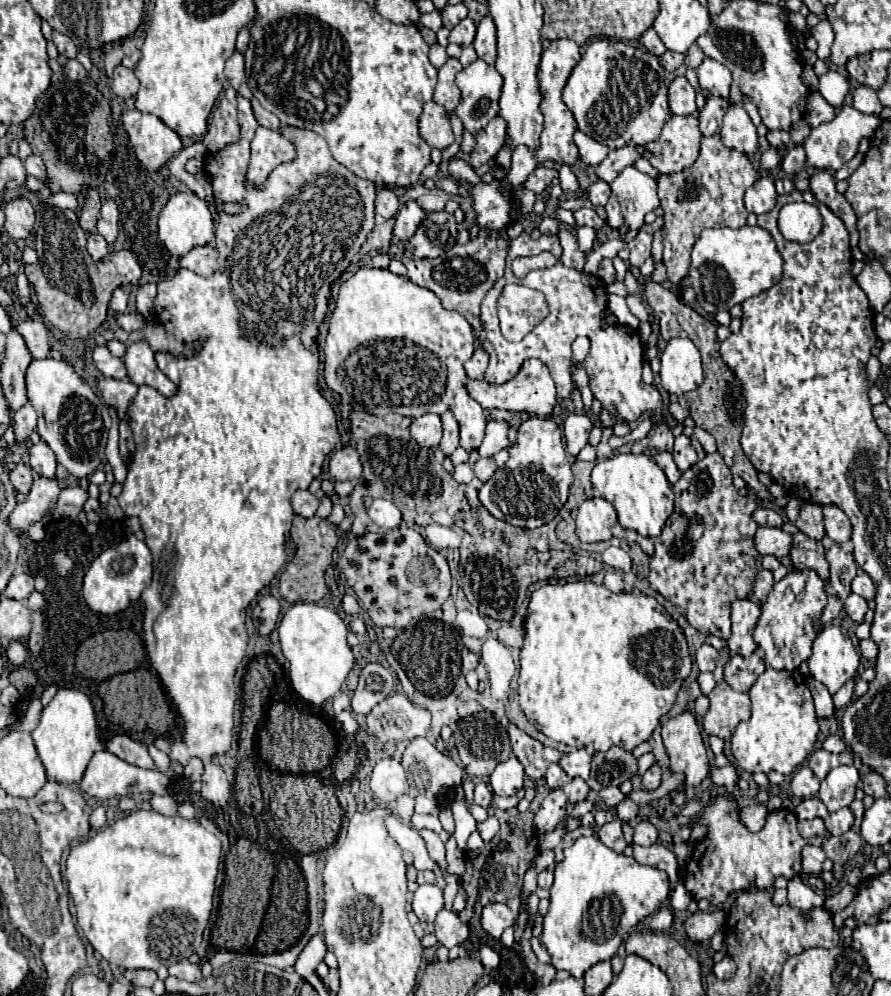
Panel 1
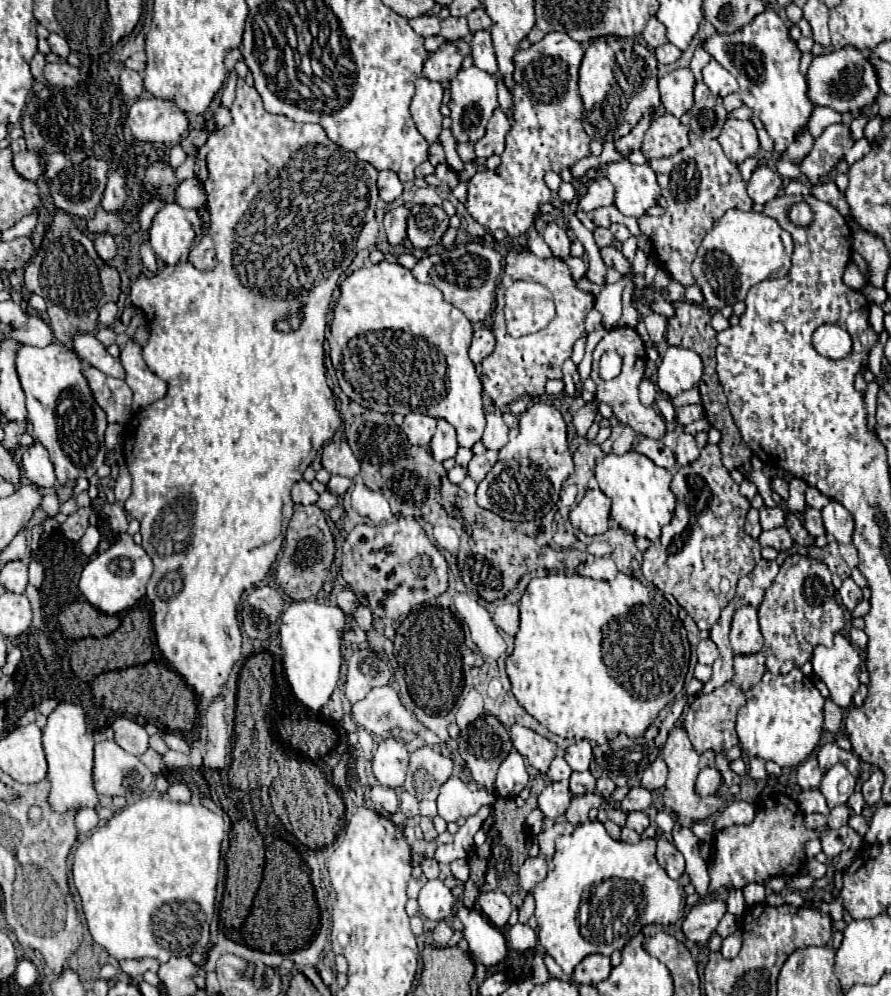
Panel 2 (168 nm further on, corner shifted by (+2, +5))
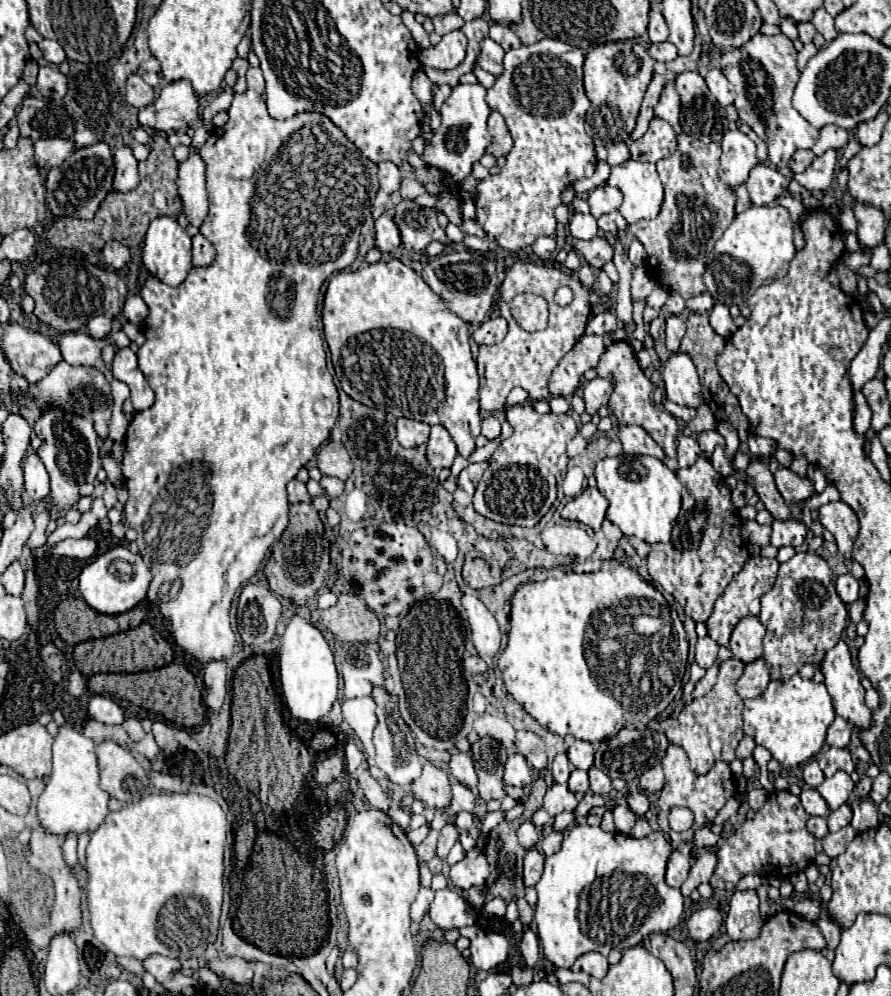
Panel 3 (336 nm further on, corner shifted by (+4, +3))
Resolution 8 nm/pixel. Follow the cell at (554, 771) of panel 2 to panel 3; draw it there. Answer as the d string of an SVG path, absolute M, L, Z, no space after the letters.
M559 753L559 755L553 759L551 771L553 771L553 777L555 777L557 783L561 783L561 785L567 783L569 773L571 773L571 765L569 765L569 759L567 759L565 753Z

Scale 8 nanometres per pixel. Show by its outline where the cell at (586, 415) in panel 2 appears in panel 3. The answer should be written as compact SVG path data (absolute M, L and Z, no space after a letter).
M597 377L593 381L587 381L585 389L583 389L585 411L589 415L595 415L601 405L607 405L607 401L609 401L609 397L613 393L613 387L615 387L615 379L613 377L607 377L607 379Z

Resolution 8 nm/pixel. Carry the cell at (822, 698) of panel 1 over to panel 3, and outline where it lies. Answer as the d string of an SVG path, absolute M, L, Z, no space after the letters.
M835 717L833 725L827 731L827 743L833 747L847 747L851 739L851 731L853 731L851 723L847 723L843 717Z

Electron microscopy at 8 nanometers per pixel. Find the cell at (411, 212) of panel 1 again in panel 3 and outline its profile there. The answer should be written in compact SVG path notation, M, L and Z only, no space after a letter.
M381 215L375 221L375 247L381 253L391 253L401 245L401 237L399 237L399 229L393 221L391 215Z

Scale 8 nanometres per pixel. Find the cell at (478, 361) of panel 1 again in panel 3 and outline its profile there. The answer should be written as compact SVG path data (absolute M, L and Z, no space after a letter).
M493 317L481 323L481 327L473 333L473 339L477 345L493 345L503 341L507 335L507 321L503 317Z

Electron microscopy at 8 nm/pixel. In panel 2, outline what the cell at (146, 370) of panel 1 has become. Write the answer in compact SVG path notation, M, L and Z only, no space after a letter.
M127 341L121 349L121 363L127 373L127 385L133 391L133 411L141 411L143 407L151 405L157 399L165 397L167 383L149 371L143 359L143 347L135 341Z

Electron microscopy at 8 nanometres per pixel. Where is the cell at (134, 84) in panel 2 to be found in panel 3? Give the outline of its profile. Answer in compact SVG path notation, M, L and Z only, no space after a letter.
M131 75L129 79L127 79L127 103L129 105L133 105L133 107L137 107L137 109L141 109L141 107L147 107L147 105L151 105L151 101L155 99L155 91L153 91L153 87L149 87L143 79L141 79L141 75Z

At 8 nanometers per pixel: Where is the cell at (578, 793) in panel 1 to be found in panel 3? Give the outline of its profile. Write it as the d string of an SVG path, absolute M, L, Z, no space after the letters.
M575 769L569 777L569 789L573 793L579 793L579 795L585 795L589 791L589 777L587 777L587 771L581 771L581 769Z

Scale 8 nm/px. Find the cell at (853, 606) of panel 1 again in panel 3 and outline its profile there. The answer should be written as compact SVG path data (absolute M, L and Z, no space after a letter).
M851 573L839 575L837 581L835 581L835 587L837 587L839 597L841 597L847 605L851 605L853 601L857 601L857 597L859 597L859 583L857 583L857 579L855 579Z

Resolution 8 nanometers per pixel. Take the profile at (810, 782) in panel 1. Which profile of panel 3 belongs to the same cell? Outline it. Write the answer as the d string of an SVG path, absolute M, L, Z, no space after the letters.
M815 759L805 763L805 767L803 767L803 781L809 787L819 787L823 783L823 779L825 779L825 775L823 775L823 771L821 771L821 767L819 767L819 763Z

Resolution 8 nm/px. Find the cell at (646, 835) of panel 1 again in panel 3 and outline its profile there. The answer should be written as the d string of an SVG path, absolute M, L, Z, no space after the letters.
M617 803L613 807L613 817L615 817L615 831L617 833L629 833L631 827L635 825L635 819L637 819L627 803Z

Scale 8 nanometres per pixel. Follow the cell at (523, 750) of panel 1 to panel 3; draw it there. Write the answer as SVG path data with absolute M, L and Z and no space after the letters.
M517 731L517 741L515 741L517 751L539 771L547 767L547 753L545 753L545 743L531 731Z

